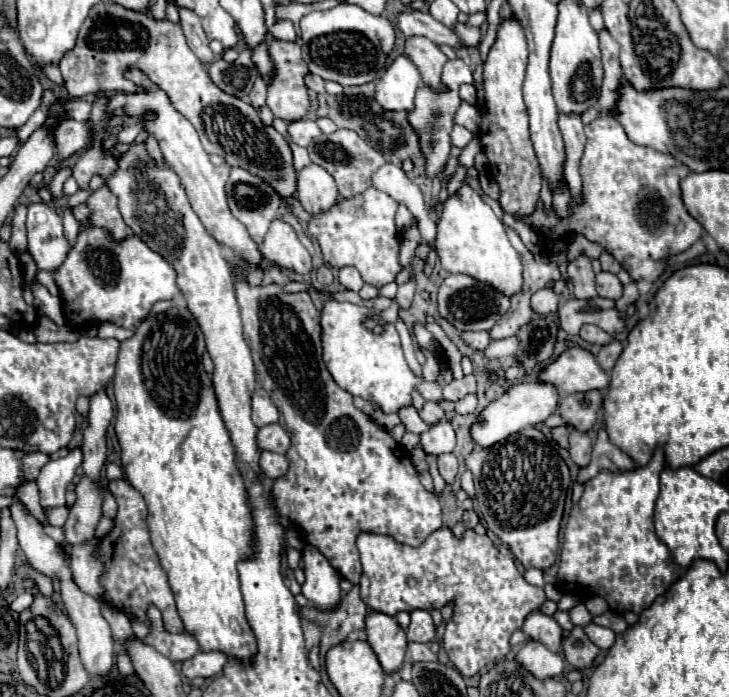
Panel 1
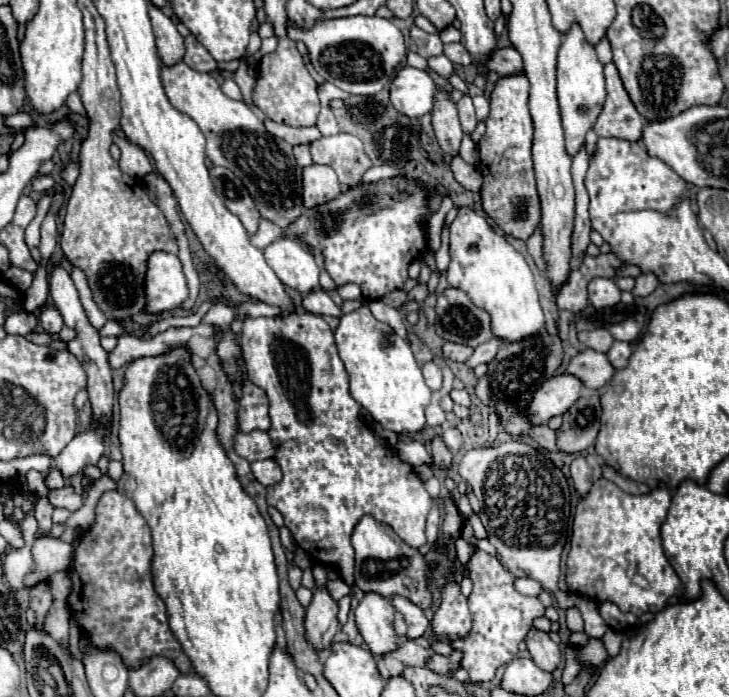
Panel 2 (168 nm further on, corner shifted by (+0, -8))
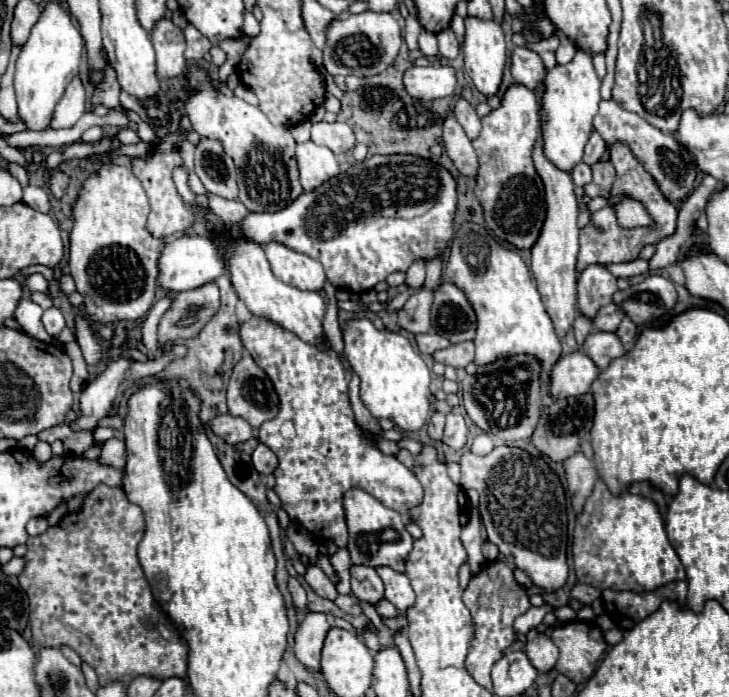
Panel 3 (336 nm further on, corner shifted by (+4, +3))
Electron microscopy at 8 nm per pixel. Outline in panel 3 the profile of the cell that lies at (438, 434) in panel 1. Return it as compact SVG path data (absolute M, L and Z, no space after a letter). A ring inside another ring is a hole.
M449 413L447 425L441 437L443 443L447 443L451 449L463 449L467 443L467 425L461 413Z

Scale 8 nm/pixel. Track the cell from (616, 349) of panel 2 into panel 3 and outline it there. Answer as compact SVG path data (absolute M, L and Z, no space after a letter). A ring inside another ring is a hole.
M625 317L625 319L621 321L619 329L617 329L617 335L621 337L621 341L623 341L625 345L629 345L629 343L637 337L637 325L635 325L629 317Z

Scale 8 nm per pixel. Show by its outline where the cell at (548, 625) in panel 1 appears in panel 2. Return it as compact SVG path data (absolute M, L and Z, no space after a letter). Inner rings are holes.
M531 628L525 642L527 642L527 650L529 650L533 662L539 668L545 668L547 672L553 672L559 666L559 662L563 658L561 648L549 638L547 632Z

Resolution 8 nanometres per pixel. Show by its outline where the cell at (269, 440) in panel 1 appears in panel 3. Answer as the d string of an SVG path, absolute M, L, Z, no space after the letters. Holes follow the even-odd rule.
M229 413L225 415L217 415L215 419L209 421L209 427L211 431L221 437L223 441L227 441L229 445L233 443L241 443L241 441L249 441L251 437L255 437L255 431L253 427L241 419L241 417L233 417Z

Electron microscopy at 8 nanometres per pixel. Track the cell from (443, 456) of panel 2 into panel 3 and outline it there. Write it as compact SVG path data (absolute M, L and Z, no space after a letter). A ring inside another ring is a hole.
M433 409L433 415L431 415L431 421L429 421L429 437L439 441L441 439L441 433L443 433L443 427L445 427L445 415L437 409Z

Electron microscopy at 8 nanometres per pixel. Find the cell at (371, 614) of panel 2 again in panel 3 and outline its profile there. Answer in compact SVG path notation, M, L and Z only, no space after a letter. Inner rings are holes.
M353 565L349 571L351 571L351 591L357 599L369 601L373 605L379 599L383 599L383 581L373 567Z

